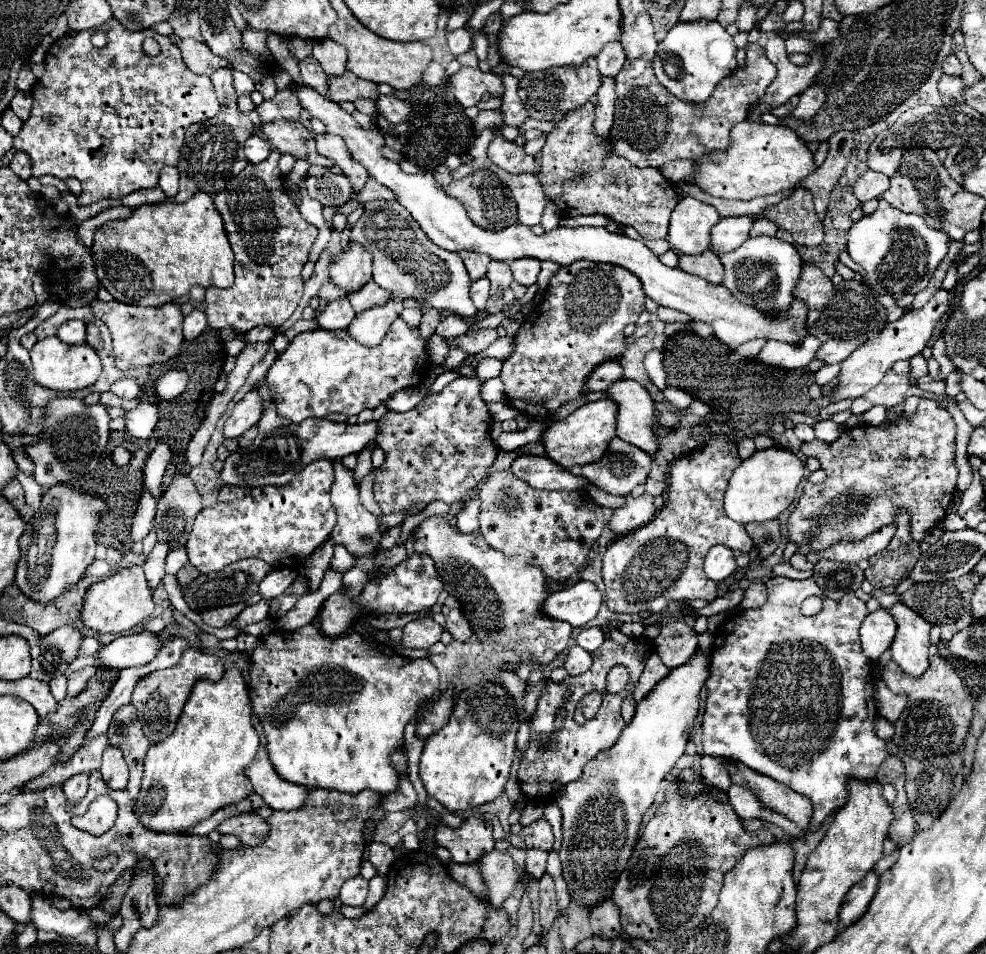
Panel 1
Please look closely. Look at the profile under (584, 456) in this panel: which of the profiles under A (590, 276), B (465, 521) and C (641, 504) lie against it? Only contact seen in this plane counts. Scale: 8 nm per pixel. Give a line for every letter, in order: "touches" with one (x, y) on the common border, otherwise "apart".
A: touches (550, 424)
B: apart
C: apart

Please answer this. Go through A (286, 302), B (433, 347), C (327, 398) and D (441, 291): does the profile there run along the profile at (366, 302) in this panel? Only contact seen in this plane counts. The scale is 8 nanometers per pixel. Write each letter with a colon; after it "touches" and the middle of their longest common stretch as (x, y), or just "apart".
A: apart
B: apart
C: apart
D: touches (382, 288)

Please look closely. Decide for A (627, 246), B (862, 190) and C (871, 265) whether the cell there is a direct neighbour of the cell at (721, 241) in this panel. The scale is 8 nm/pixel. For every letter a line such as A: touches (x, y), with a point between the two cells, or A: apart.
A: apart
B: apart
C: apart

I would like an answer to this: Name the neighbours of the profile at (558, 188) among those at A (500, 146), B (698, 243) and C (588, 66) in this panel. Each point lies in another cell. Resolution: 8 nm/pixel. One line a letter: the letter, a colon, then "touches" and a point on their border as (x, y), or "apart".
A: touches (539, 166)
B: touches (670, 216)
C: touches (578, 107)

